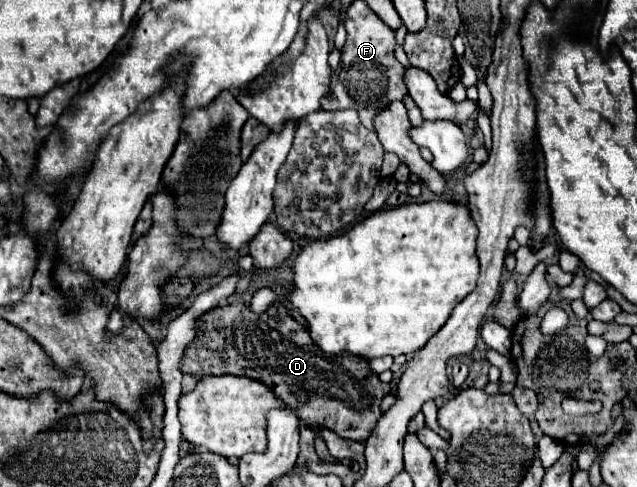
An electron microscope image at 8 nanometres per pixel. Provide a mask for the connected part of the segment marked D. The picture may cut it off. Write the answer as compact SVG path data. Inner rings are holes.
M236 301L234 305L214 307L204 313L198 327L206 329L206 333L198 333L186 347L182 373L242 375L266 383L280 401L294 409L300 423L316 433L316 449L324 461L332 461L320 435L324 429L330 429L340 437L366 441L382 417L376 393L388 393L390 385L378 379L378 373L370 369L368 359L322 353L310 341L304 327L286 313L282 313L280 319L272 319L266 311L252 313L244 301ZM292 389L300 389L306 395L306 401L298 401Z

